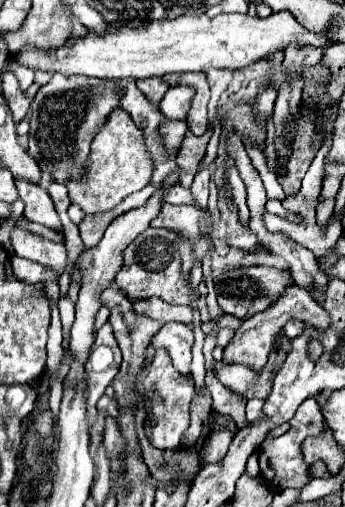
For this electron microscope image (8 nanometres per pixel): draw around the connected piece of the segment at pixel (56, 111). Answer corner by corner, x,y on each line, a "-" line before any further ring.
53,75
51,81
35,93
35,99
31,103
29,155
39,163
41,171
61,185
67,185
67,179
79,179
79,175
85,175
91,139
99,133
111,111
119,107
131,115
135,125
145,135
145,147
153,161
151,185
161,183
161,179
167,177
167,171
175,167
175,161
169,161
165,157
165,151
157,137
157,127
163,121
161,111
145,99
135,83
137,81
133,79
103,81
83,75

